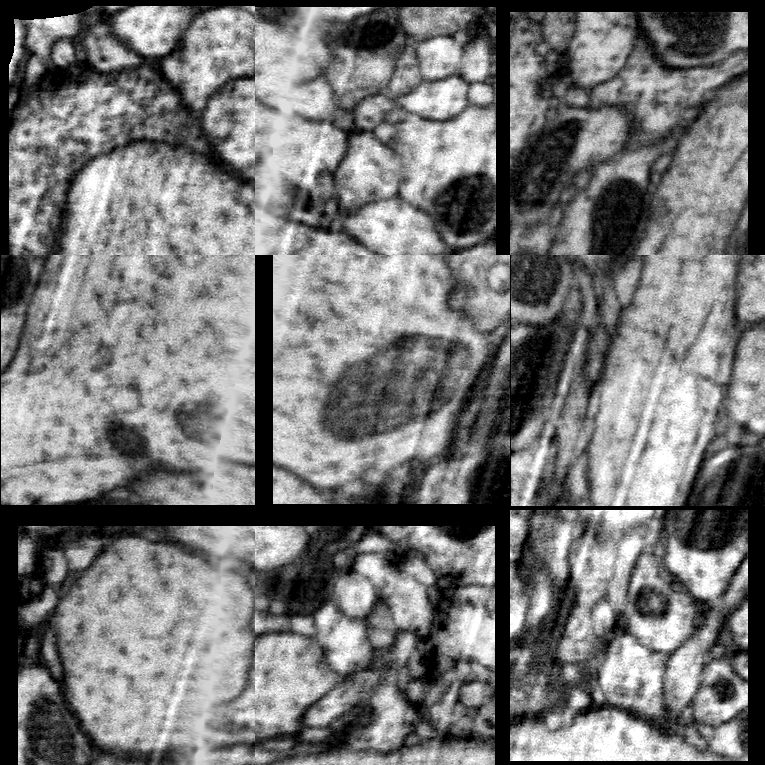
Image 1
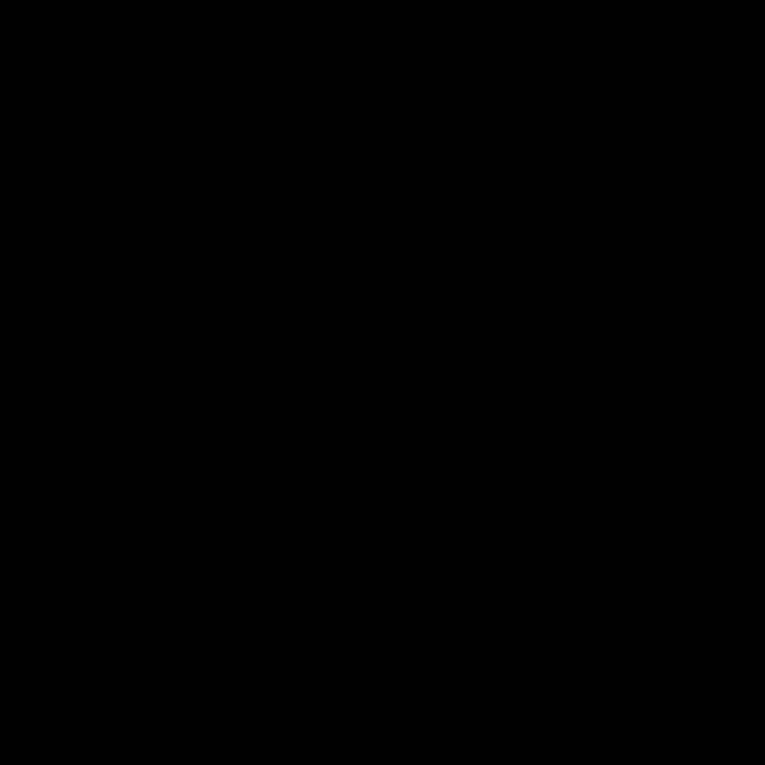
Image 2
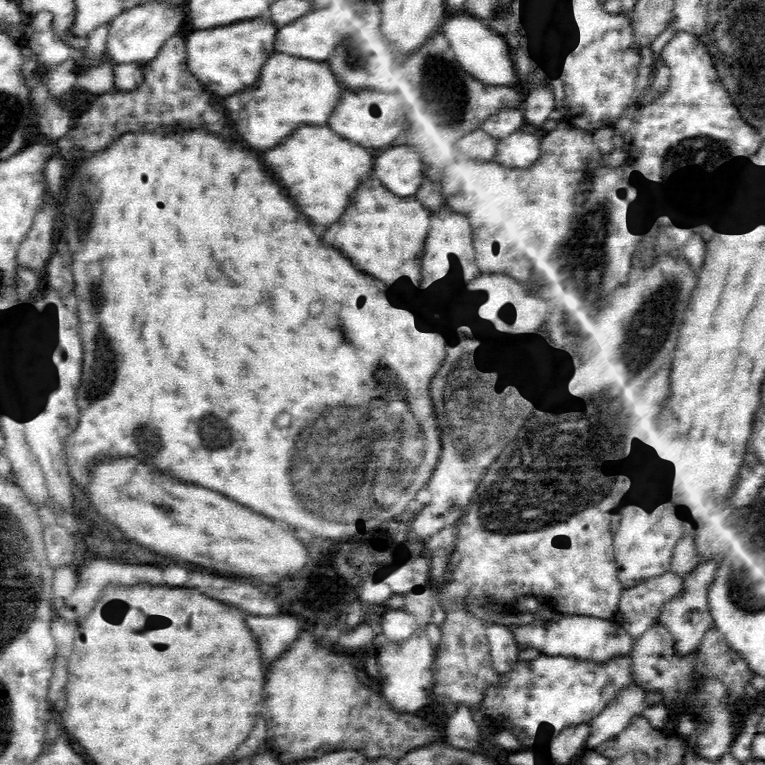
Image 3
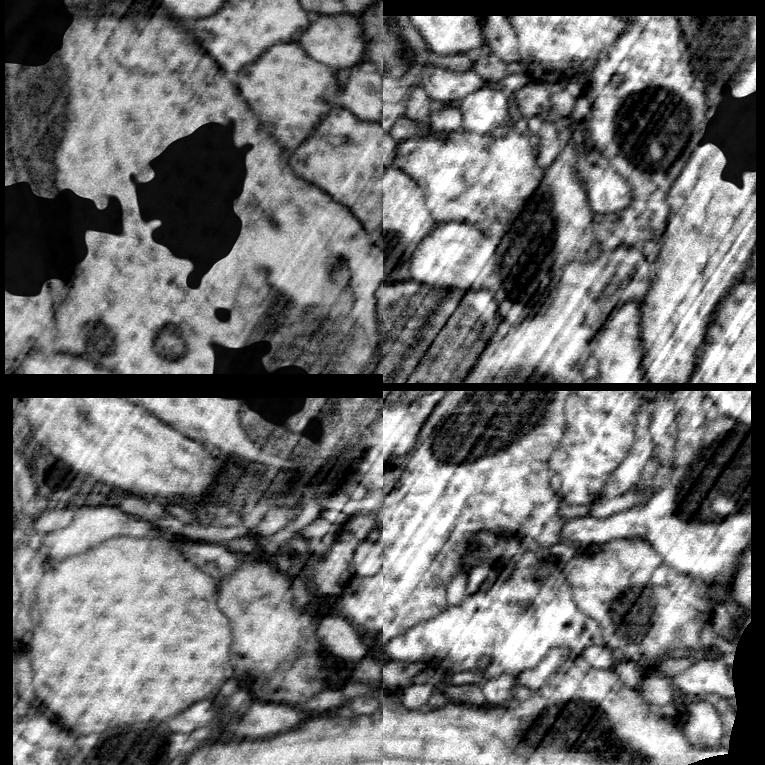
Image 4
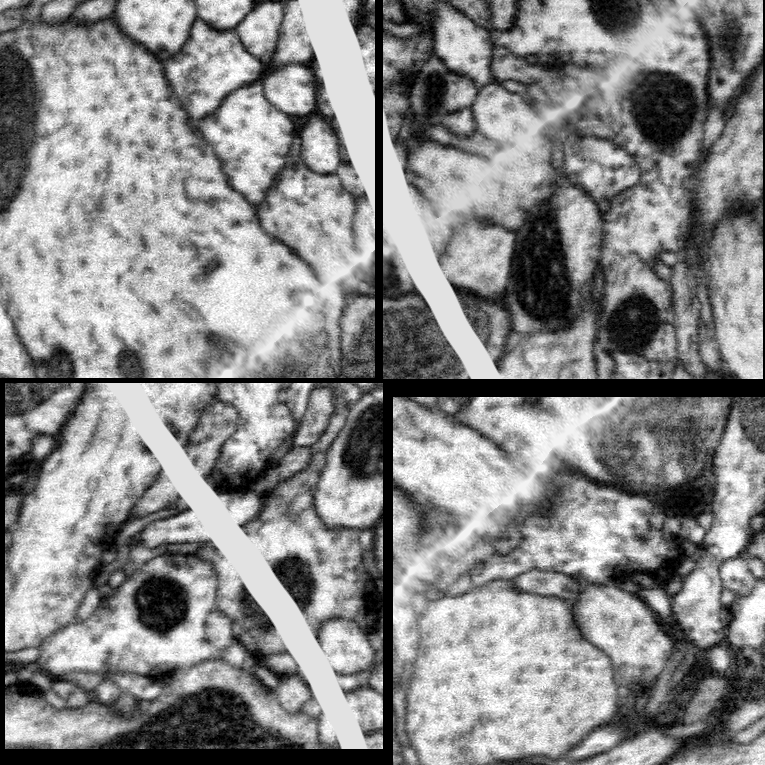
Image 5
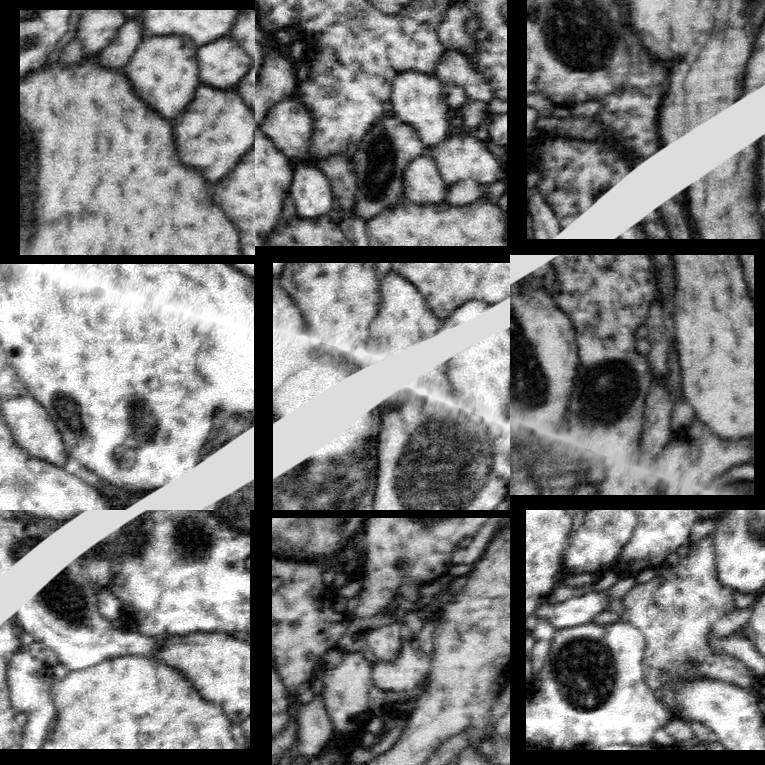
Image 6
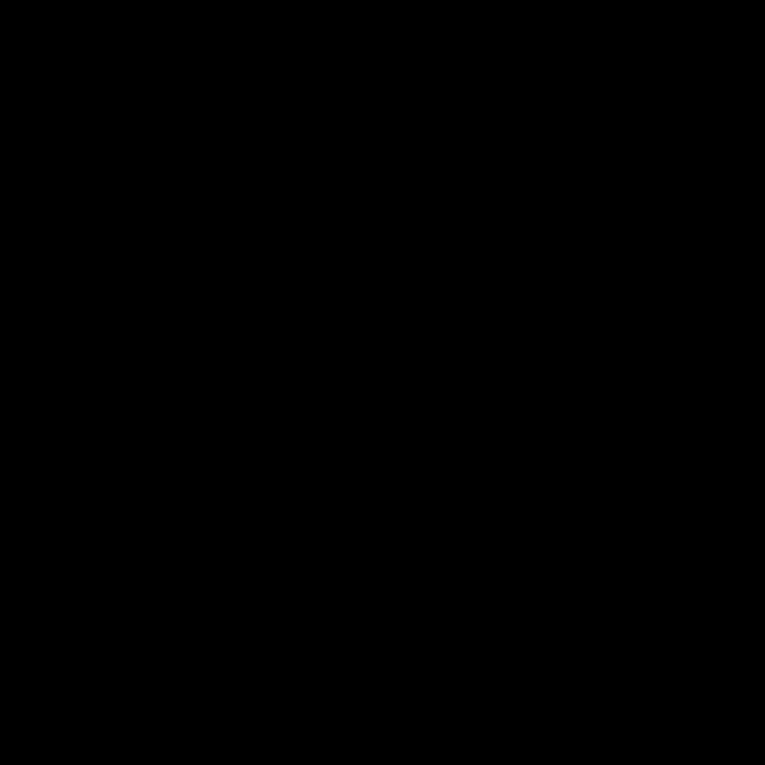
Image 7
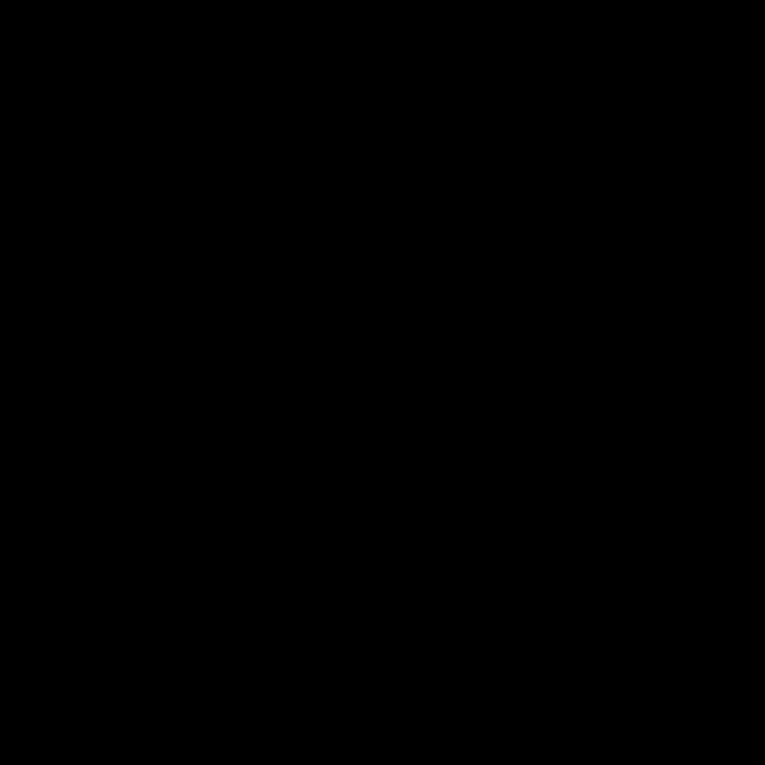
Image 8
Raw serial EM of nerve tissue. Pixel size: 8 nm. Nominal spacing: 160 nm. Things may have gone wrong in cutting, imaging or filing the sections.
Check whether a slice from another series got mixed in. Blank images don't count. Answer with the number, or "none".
none

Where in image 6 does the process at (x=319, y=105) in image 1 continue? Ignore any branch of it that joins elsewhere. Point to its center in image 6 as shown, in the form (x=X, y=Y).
(x=312, y=196)

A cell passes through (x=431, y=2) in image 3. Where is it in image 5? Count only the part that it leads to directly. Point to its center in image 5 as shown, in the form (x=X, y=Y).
(x=301, y=36)

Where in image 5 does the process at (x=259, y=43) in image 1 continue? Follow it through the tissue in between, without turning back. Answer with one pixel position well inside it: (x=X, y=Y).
(x=294, y=89)

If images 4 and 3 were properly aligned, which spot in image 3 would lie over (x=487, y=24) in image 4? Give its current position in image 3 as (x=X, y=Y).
(x=530, y=70)

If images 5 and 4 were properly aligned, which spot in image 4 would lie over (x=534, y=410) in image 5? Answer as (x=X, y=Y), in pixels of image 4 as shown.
(x=168, y=344)

